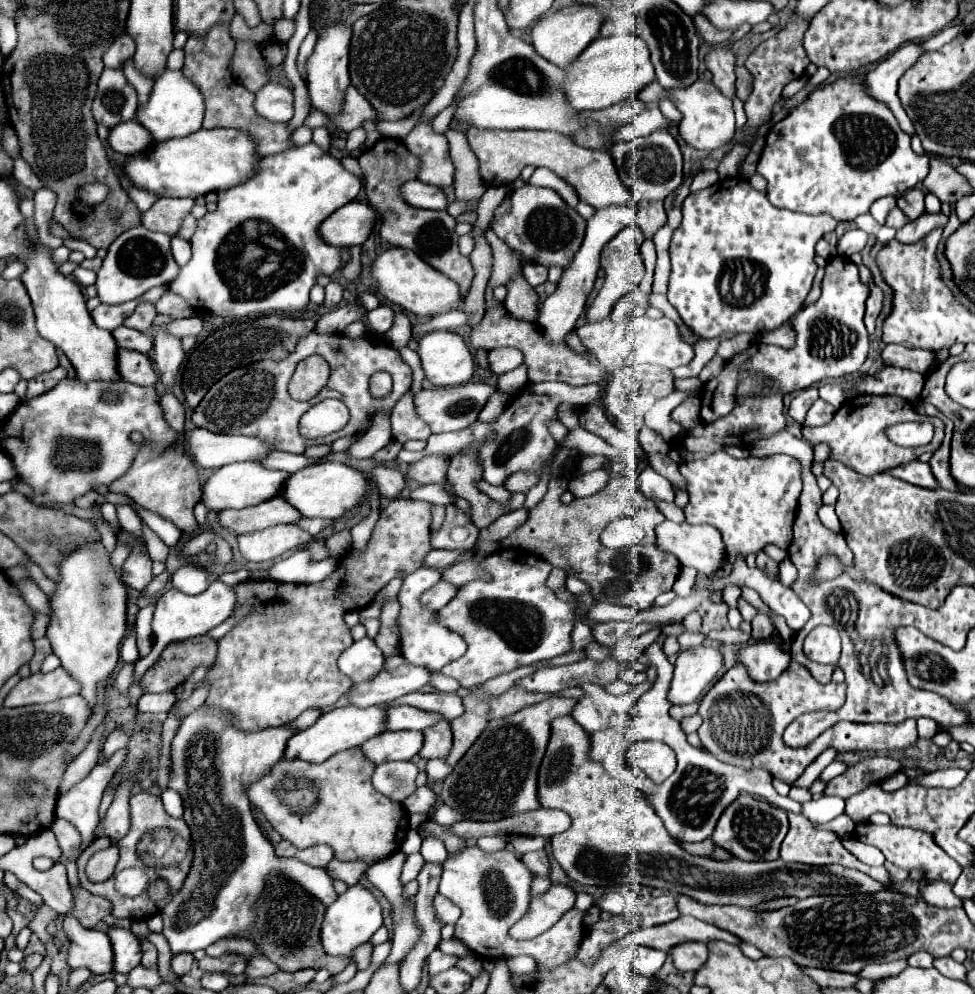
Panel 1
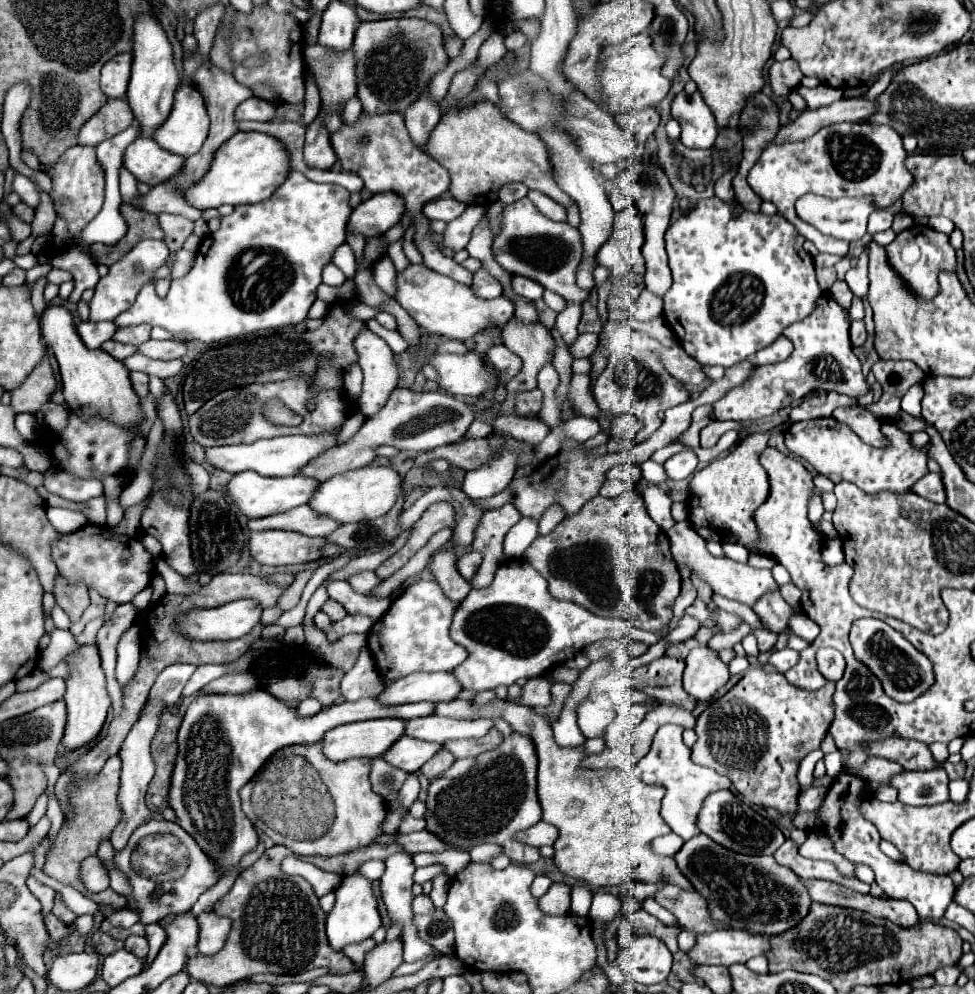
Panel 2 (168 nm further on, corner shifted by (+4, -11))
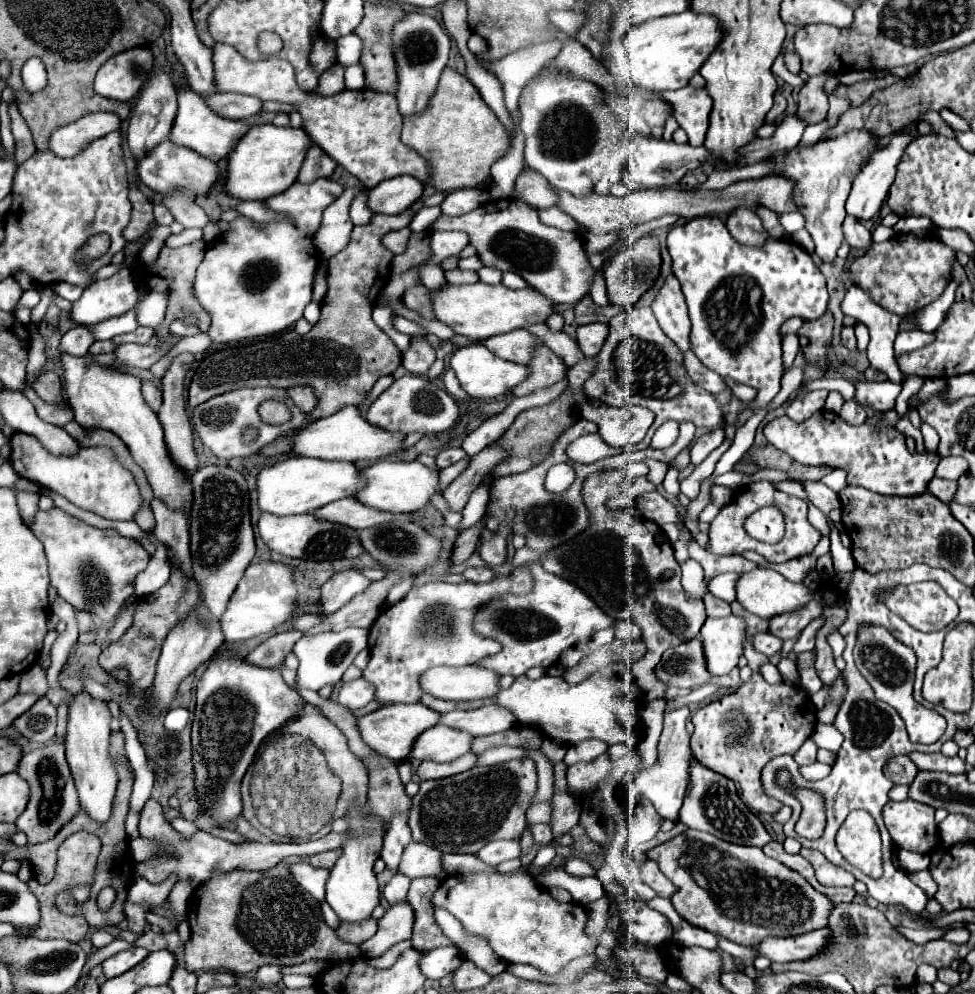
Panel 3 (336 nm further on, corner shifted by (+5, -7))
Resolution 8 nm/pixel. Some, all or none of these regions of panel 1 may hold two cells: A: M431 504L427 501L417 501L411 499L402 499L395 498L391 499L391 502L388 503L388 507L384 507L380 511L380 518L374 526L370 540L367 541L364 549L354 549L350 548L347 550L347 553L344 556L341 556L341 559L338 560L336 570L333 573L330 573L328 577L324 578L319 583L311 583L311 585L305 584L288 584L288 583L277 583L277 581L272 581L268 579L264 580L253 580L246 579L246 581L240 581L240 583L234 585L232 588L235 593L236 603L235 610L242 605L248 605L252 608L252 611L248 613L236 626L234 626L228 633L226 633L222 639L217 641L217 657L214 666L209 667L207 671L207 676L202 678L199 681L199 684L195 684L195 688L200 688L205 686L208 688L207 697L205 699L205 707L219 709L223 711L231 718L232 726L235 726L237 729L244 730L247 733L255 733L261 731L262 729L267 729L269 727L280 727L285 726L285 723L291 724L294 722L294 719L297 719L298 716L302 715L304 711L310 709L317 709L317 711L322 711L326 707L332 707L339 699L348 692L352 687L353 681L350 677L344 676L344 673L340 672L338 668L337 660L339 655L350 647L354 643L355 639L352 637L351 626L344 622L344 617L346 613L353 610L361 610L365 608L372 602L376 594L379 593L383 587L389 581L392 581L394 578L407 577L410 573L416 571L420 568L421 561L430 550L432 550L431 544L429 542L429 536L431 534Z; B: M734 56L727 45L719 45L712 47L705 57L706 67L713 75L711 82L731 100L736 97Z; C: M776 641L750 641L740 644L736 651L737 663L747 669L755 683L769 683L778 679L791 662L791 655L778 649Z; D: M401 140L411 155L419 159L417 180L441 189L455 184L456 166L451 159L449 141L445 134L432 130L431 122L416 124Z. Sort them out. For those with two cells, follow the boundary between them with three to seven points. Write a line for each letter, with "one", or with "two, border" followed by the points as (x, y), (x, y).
A: one
B: one
C: one
D: one

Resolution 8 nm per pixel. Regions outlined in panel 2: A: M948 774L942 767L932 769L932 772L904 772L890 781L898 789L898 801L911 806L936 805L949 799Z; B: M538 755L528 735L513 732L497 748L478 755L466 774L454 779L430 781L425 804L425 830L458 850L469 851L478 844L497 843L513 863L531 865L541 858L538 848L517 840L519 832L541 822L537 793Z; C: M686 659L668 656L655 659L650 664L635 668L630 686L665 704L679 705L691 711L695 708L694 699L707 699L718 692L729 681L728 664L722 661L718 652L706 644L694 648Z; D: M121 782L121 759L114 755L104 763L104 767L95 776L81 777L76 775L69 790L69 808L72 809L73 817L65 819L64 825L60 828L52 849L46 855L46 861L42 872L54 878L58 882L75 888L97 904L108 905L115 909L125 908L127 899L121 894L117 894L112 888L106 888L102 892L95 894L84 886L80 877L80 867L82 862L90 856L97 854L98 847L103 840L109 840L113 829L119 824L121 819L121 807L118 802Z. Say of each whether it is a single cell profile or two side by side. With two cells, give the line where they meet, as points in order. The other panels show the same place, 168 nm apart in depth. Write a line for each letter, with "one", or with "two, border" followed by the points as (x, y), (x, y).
A: one
B: one
C: two, border (685, 659), (682, 687), (693, 699)
D: one

